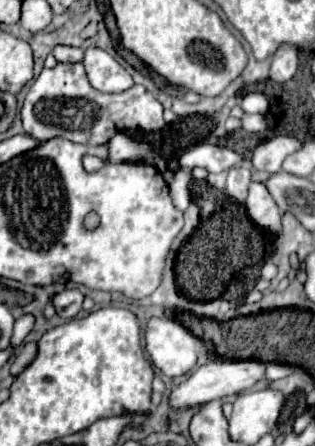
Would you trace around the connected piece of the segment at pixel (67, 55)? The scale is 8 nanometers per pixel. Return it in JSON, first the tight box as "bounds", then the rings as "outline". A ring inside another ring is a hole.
{"bounds":[52,46,84,64],"outline":[[[56,46],[52,54],[58,62],[72,62],[72,64],[82,62],[82,58],[84,58],[84,50],[74,48],[74,46]]]}

